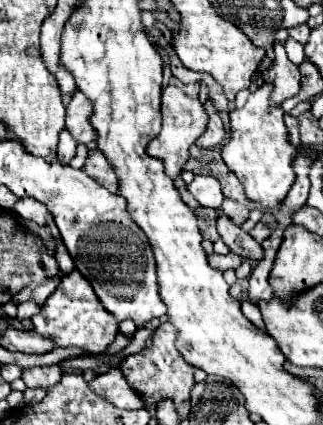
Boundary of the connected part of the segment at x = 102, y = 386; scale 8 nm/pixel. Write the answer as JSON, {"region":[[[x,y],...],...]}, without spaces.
{"region":[[[112,367],[110,371],[96,375],[96,379],[90,381],[88,385],[94,389],[94,393],[108,399],[112,405],[120,409],[144,409],[146,407],[142,397],[138,397],[138,393],[130,389],[130,383],[126,381],[126,377],[122,377],[122,371],[118,367]]]}

